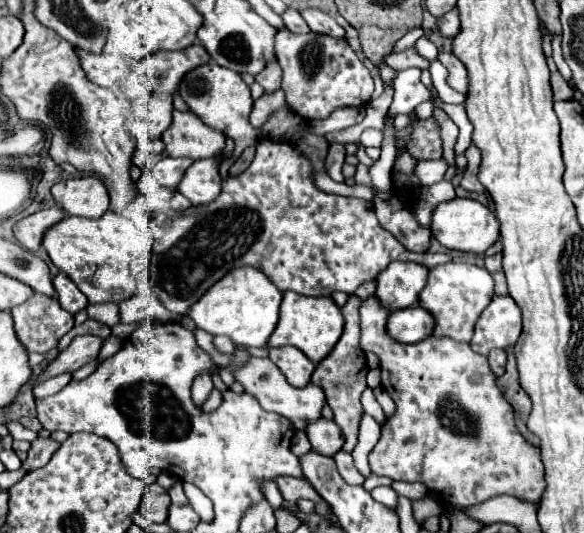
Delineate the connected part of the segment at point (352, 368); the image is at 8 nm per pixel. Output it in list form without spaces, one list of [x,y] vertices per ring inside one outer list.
[[[350,295],[348,303],[342,307],[342,315],[344,315],[344,333],[340,337],[340,341],[336,343],[334,351],[322,359],[318,363],[318,369],[314,369],[312,373],[312,383],[320,385],[326,393],[326,403],[332,407],[334,411],[334,421],[340,425],[346,443],[344,443],[344,451],[352,451],[356,441],[358,441],[358,427],[360,427],[360,419],[364,415],[362,403],[360,403],[360,395],[366,389],[366,373],[368,373],[368,365],[366,365],[366,355],[364,351],[358,347],[358,339],[360,339],[360,315],[358,315],[358,307],[360,307],[362,299],[358,295]]]

